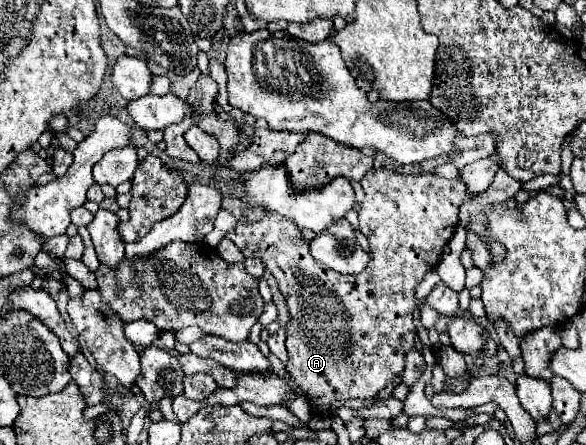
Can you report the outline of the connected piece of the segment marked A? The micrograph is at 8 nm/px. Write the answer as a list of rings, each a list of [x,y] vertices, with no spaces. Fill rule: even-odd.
[[[310,132],[308,140],[302,142],[302,148],[298,148],[298,152],[294,152],[284,164],[296,192],[322,188],[338,176],[361,180],[366,200],[362,202],[358,216],[360,230],[370,242],[370,264],[360,274],[346,276],[324,268],[312,258],[310,242],[302,236],[302,228],[286,216],[266,210],[258,222],[238,222],[236,228],[230,230],[230,240],[246,258],[260,258],[266,270],[276,278],[282,296],[286,296],[286,306],[292,318],[286,324],[286,348],[290,356],[286,370],[290,378],[300,384],[310,404],[314,404],[314,414],[318,416],[328,416],[330,404],[338,400],[370,400],[374,398],[374,392],[380,392],[392,378],[402,374],[404,358],[414,348],[416,340],[412,318],[416,310],[416,286],[422,282],[424,274],[438,266],[442,248],[458,226],[458,210],[470,198],[462,180],[446,180],[436,174],[408,176],[388,170],[370,170],[372,160],[372,156],[364,156],[360,150],[344,150],[344,144],[328,140],[328,136],[322,136],[320,132]]]

